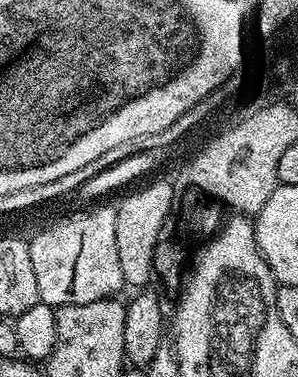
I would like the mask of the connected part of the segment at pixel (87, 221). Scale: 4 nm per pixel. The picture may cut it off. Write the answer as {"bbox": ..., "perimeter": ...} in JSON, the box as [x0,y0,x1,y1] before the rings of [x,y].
{"bbox":[28,203,125,306],"perimeter":[[[104,203],[89,207],[89,212],[68,216],[31,237],[28,249],[38,277],[39,303],[59,306],[94,302],[115,297],[116,291],[125,287],[122,266],[118,266],[116,208]]]}

